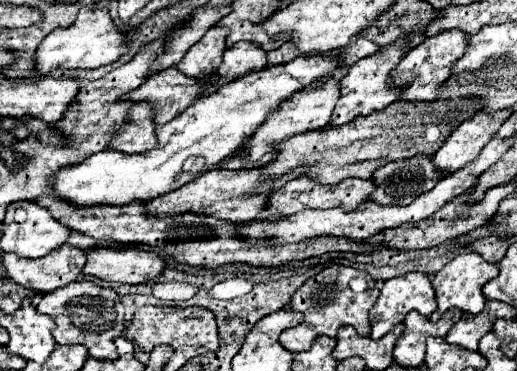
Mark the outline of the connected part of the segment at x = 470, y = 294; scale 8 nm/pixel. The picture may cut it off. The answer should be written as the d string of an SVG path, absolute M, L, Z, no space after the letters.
M468 252L468 254L460 254L454 260L450 260L438 274L434 274L432 278L432 286L436 290L436 300L438 300L438 310L430 316L430 322L438 322L438 318L450 310L450 308L458 308L462 312L470 312L470 314L478 314L484 304L486 298L482 294L482 286L498 276L498 266L486 262L480 254L476 252Z

